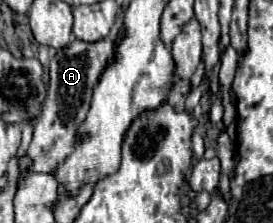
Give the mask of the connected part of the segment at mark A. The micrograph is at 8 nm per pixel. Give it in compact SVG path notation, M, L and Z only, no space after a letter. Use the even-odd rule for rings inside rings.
M105 37L95 43L73 39L67 47L59 49L57 55L51 59L49 91L29 147L31 155L35 155L35 163L31 169L53 171L75 151L75 145L79 141L79 127L85 121L87 111L91 107L93 89L99 83L99 77L105 71L105 67L115 59L115 43L117 41L113 37Z

